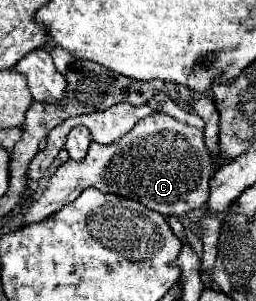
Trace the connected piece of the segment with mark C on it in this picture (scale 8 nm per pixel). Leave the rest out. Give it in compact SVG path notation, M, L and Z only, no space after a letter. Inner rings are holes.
M154 112L140 120L126 136L122 136L122 140L108 146L92 142L88 156L82 162L70 160L68 164L62 164L50 176L48 188L40 194L40 198L32 200L24 210L20 226L36 224L48 218L76 200L82 190L90 186L100 192L138 200L162 216L184 216L194 208L202 208L208 200L208 180L212 172L214 164L204 146L204 132L178 122L168 114Z

